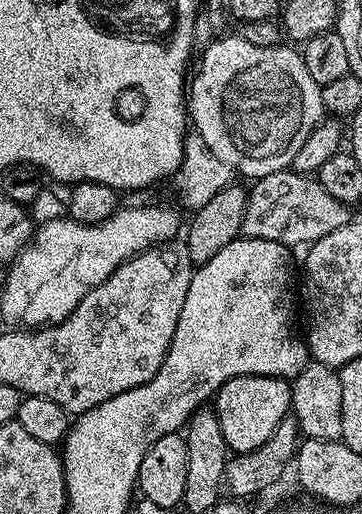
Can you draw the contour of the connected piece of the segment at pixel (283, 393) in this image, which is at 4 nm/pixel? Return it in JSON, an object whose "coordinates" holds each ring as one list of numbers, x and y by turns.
{"coordinates":[[246,374,229,380,213,399,213,409,221,424,228,451,244,454,261,448,275,429,288,417,291,408,291,382,285,378,270,378]]}

